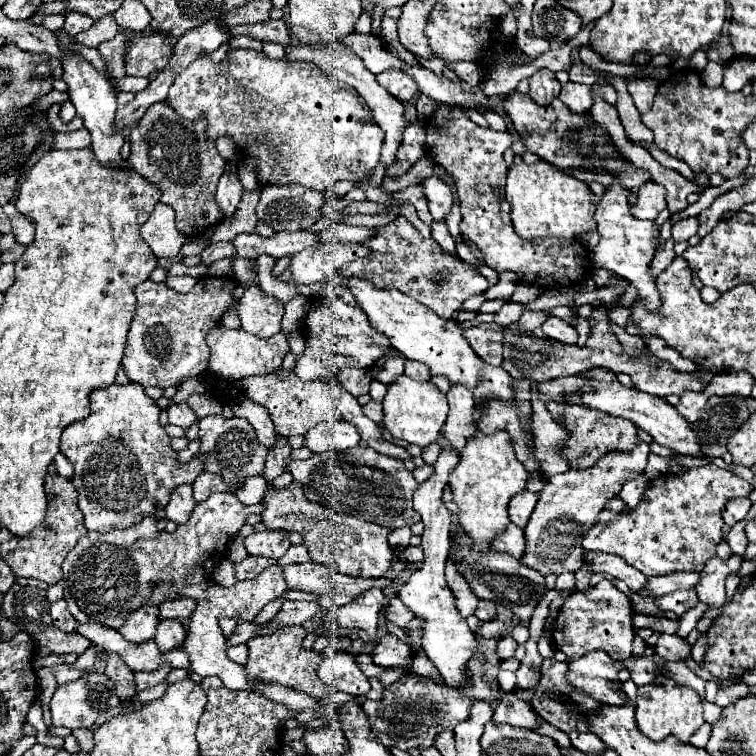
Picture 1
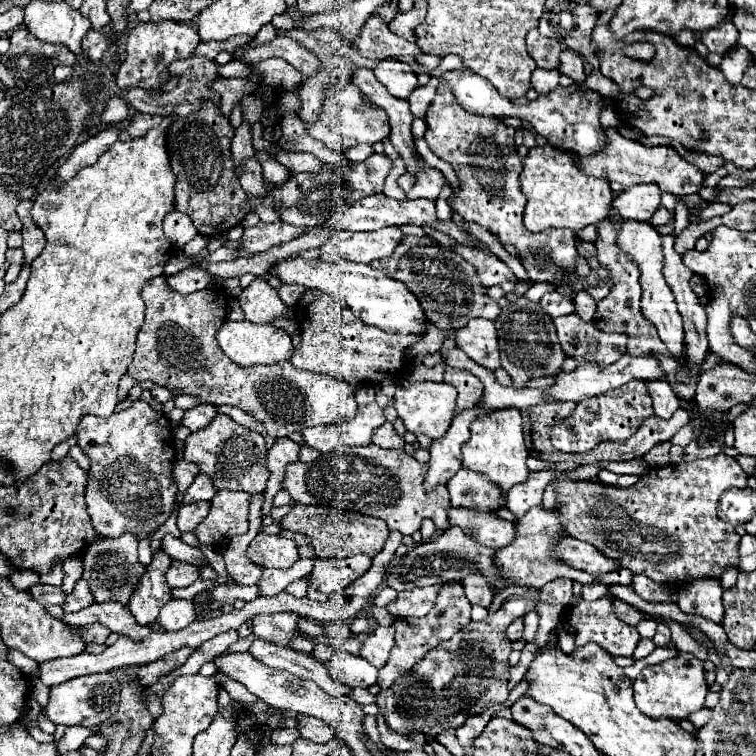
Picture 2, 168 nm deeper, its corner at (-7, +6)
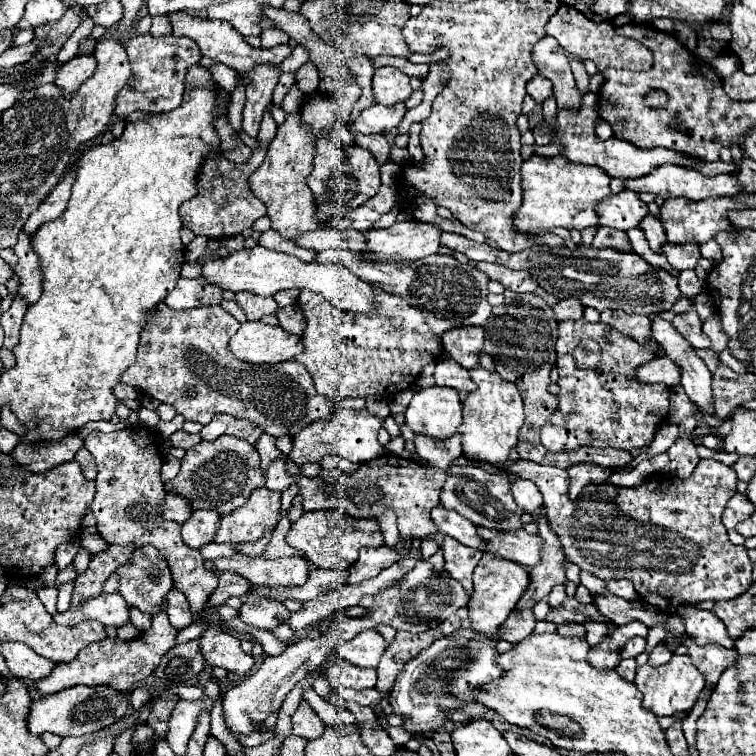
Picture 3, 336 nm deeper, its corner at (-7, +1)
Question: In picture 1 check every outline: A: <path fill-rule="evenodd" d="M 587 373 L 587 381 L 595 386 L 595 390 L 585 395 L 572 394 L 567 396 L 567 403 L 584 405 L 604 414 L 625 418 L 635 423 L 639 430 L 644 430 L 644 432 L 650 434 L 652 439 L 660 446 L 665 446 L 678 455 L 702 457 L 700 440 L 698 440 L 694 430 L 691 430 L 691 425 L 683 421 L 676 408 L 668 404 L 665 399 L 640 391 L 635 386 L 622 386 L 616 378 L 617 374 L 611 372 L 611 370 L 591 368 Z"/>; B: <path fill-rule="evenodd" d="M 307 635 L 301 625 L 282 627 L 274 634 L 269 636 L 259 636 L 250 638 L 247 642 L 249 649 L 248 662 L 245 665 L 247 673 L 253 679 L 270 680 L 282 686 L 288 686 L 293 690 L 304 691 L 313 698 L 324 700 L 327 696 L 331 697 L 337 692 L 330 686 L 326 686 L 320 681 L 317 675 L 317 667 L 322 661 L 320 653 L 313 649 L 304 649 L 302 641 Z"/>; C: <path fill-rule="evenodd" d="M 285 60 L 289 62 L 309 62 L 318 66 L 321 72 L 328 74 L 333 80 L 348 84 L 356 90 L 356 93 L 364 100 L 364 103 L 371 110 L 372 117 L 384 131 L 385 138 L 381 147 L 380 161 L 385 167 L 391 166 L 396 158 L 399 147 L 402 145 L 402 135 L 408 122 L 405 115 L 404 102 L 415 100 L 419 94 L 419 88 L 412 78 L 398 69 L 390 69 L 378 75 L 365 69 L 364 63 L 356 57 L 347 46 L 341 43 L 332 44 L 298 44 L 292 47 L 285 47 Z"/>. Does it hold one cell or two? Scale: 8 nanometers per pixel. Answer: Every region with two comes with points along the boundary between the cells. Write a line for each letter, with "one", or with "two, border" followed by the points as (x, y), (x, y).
A: one
B: one
C: two, border (376, 75), (376, 80), (402, 103)

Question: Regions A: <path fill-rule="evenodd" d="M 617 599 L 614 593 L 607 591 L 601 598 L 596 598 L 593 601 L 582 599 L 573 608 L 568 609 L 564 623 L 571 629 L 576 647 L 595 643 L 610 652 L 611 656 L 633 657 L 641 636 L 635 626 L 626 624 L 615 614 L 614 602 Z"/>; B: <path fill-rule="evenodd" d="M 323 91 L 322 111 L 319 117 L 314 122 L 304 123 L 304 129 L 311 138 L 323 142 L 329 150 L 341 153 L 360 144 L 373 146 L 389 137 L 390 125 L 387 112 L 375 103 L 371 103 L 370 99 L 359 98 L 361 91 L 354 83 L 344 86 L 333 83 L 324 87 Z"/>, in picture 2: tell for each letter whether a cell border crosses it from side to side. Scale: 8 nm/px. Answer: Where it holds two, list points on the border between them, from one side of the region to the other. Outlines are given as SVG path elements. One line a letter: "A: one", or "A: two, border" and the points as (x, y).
A: one
B: one

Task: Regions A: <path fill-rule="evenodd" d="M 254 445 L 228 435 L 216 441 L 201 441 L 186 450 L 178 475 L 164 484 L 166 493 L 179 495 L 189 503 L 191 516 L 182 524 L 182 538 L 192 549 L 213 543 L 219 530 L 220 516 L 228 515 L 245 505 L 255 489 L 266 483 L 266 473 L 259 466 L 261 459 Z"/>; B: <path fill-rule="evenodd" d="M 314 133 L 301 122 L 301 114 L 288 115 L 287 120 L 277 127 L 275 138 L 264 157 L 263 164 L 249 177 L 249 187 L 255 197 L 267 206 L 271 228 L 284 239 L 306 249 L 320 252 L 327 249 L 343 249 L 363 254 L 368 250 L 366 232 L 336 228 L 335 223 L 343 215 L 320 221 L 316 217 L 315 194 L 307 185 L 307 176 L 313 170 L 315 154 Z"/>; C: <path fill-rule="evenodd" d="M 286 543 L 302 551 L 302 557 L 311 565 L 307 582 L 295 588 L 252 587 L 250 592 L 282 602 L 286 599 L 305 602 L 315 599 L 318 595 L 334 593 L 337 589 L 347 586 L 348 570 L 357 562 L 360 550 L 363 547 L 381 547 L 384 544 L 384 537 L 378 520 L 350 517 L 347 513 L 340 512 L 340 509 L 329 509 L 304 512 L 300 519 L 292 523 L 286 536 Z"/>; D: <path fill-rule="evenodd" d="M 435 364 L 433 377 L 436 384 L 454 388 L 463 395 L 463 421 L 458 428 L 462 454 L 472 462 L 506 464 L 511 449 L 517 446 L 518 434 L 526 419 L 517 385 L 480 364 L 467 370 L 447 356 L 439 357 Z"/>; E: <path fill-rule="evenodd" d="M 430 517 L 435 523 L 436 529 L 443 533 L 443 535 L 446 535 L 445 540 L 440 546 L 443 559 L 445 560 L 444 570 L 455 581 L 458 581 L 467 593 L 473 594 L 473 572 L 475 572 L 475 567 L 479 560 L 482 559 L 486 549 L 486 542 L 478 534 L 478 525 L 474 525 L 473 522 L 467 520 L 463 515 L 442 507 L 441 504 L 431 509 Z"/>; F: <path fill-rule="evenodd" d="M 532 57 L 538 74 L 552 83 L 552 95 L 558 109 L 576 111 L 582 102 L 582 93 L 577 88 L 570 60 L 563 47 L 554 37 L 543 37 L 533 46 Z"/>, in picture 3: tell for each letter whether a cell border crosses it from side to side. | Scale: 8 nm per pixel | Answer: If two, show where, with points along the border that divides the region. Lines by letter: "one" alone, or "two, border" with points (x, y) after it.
A: two, border (192, 512), (197, 509), (212, 509), (220, 515)
B: two, border (334, 225), (303, 232), (292, 240)
C: two, border (311, 566), (329, 569), (347, 570)
D: two, border (468, 370), (475, 388), (463, 395)
E: two, border (446, 536), (455, 538), (460, 543), (483, 552)
F: one

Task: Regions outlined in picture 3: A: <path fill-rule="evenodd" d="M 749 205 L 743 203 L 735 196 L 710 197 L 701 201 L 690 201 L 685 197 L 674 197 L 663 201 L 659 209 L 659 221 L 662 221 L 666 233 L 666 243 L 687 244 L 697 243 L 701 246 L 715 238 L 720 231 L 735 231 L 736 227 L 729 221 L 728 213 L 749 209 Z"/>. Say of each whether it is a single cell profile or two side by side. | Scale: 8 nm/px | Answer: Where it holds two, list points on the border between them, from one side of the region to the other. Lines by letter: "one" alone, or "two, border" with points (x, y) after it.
A: one

